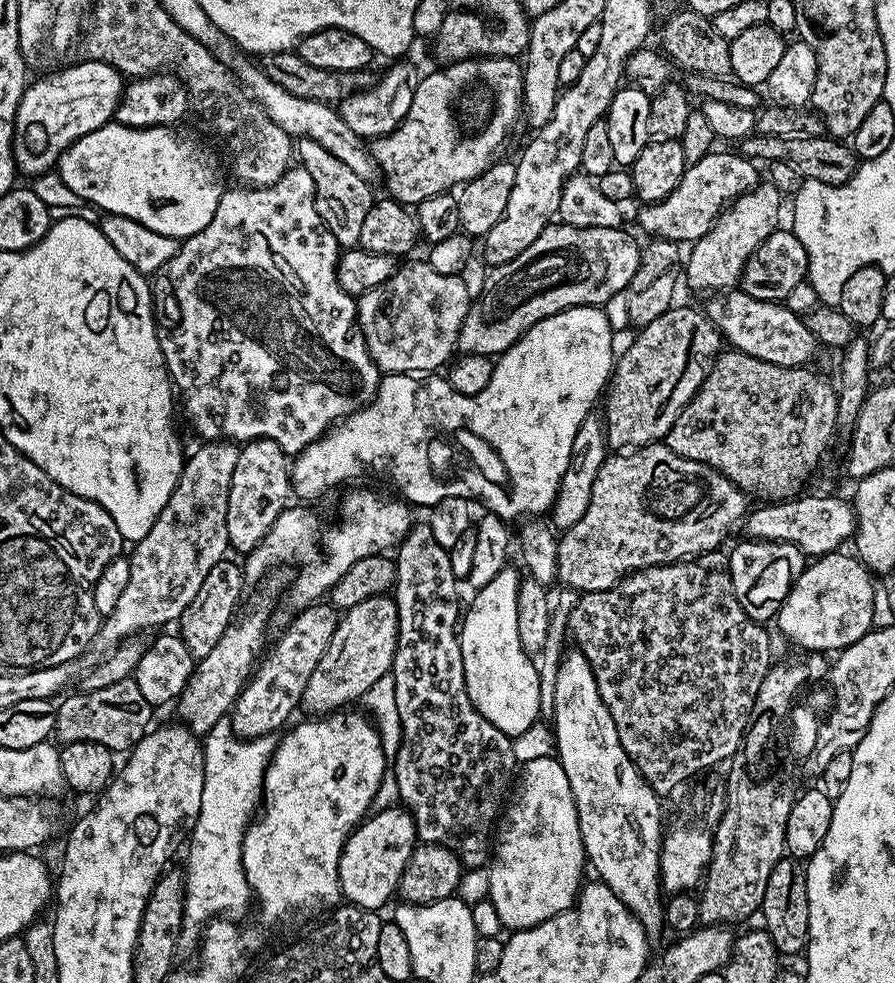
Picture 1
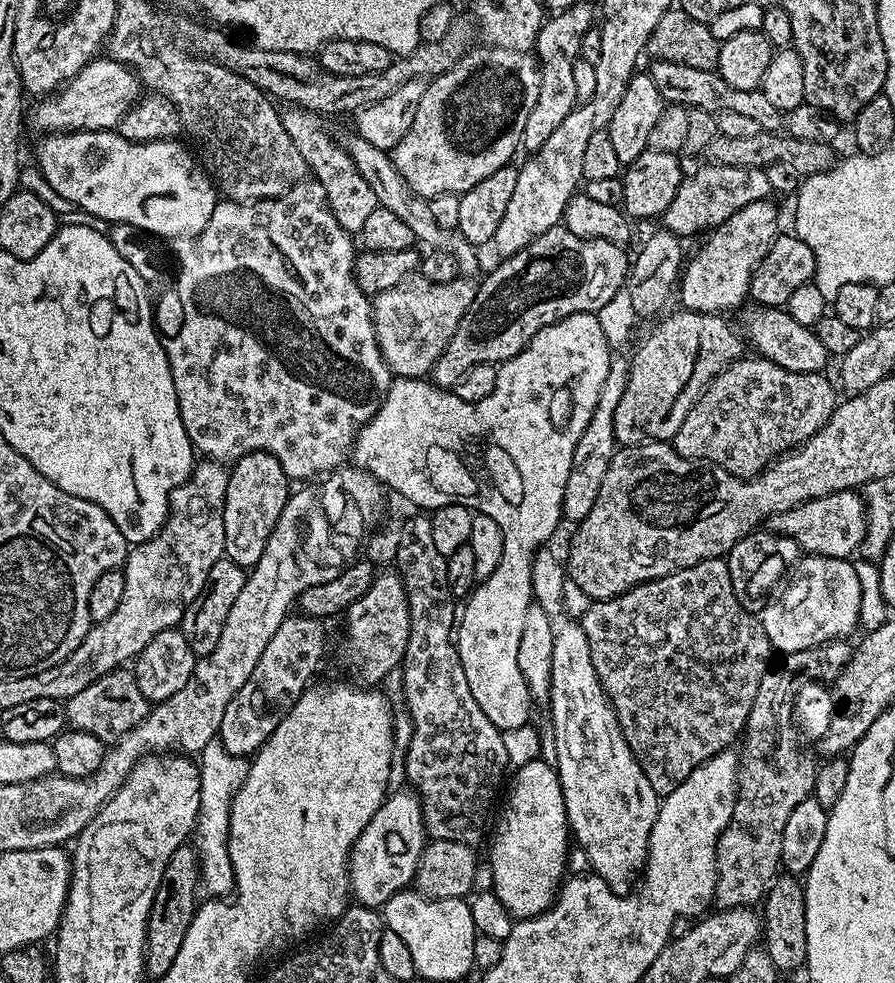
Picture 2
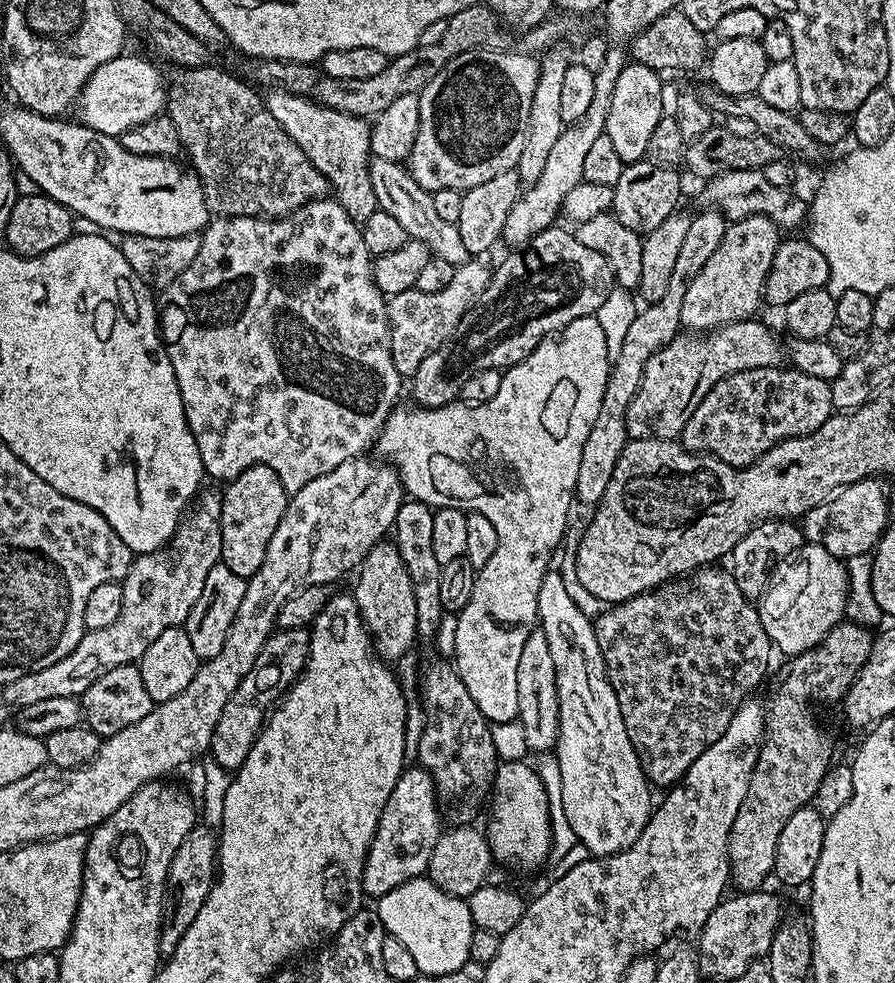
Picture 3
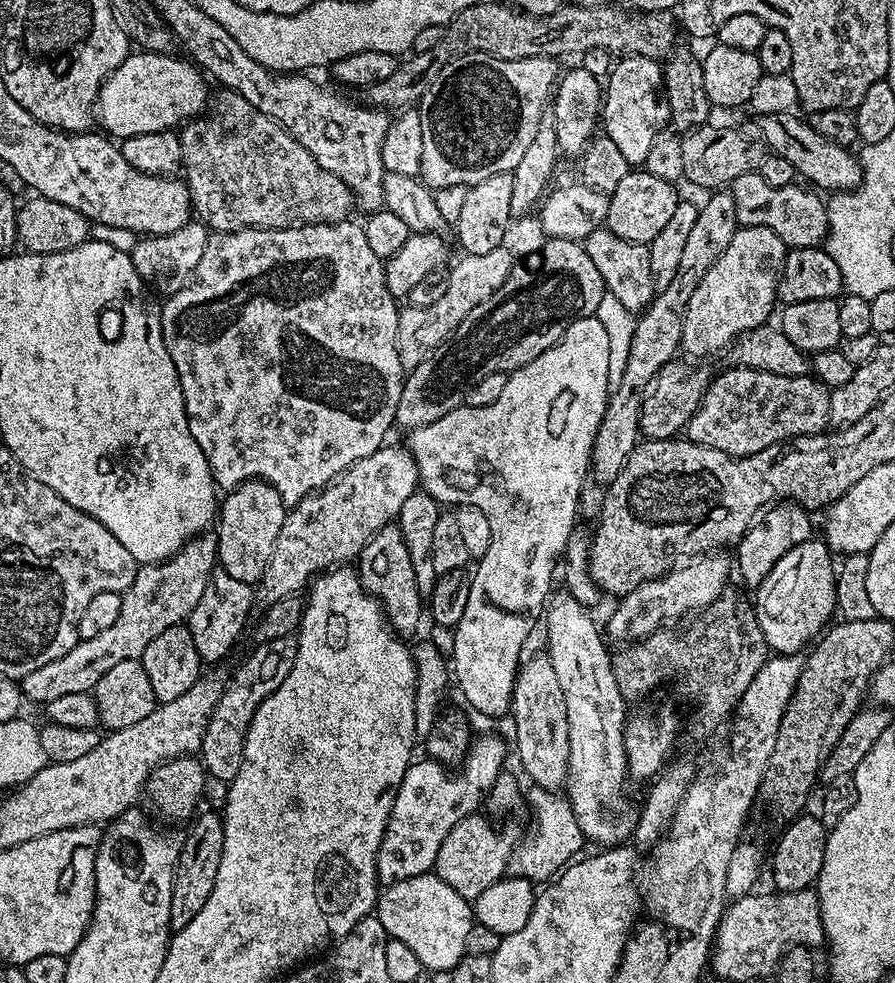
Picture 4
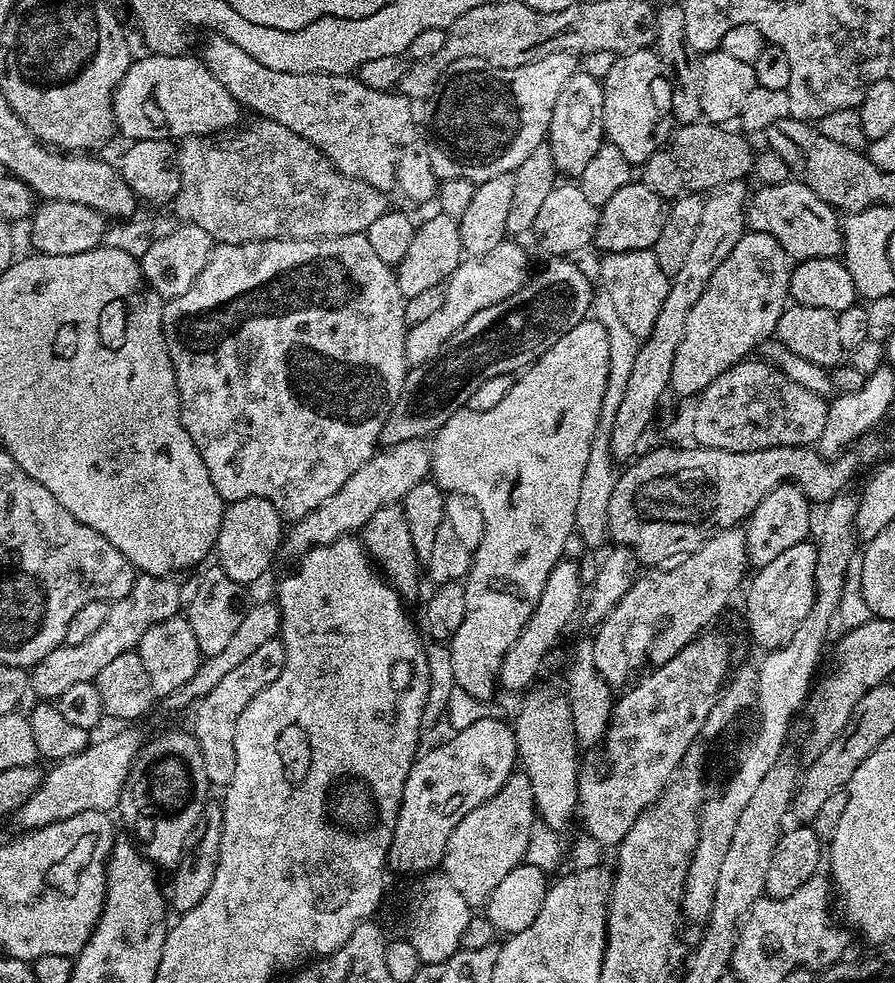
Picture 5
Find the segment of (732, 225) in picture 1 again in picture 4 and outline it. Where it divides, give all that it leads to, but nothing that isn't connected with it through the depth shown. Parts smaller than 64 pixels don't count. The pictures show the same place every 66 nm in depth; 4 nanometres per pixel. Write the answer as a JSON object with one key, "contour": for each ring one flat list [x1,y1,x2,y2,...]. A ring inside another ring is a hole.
{"contour":[[750,226,749,228,737,227,734,238,730,238,730,246,718,254,714,266,702,274,702,282,690,294,690,302,686,306,684,325,682,326,682,338,680,347,692,356,712,356,719,348,727,349,729,345,740,339,743,332,754,330,760,324,769,323,772,307,777,307,776,280,780,276,780,270,784,265,786,246,774,230,766,226]]}

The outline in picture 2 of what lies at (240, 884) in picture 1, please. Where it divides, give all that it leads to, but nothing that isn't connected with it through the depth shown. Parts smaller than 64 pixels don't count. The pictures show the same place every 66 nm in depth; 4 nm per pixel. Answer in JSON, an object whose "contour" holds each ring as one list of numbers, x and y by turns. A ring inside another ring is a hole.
{"contour":[[213,742,206,745,198,754,200,769,200,813,196,819,194,847,200,854,200,879,211,895,224,898,233,891,234,872,228,853,228,827,230,826,230,810,232,799,248,773,249,761,242,756,230,754,219,744]]}

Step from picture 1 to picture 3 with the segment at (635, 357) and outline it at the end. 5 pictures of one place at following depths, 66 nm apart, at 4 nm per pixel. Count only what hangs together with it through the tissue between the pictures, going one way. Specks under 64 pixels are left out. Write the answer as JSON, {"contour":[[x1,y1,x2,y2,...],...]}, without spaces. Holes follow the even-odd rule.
{"contour":[[760,318,739,320,699,334,678,334,646,362,642,382,626,410,626,430,634,440,676,440,698,402,720,380,746,370,779,368,780,340]]}

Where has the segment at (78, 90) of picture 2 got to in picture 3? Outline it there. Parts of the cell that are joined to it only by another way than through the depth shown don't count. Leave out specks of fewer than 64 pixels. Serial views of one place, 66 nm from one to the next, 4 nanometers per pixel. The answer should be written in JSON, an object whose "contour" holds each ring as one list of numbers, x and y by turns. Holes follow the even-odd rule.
{"contour":[[121,54,94,72,80,92,79,123,96,131,119,138,122,133,150,122,166,108,166,80,148,60,140,56]]}

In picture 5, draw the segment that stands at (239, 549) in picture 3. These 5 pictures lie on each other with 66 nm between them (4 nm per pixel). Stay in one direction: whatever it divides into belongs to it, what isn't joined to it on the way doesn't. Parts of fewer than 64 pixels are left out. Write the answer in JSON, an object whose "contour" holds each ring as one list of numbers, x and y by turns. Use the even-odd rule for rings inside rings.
{"contour":[[251,496,241,500,231,501,224,509,222,526,218,530,218,538,214,549,218,567,234,582,245,586,252,586,255,580,260,580,268,572,272,559,282,548,282,541,286,535,286,524,280,512,266,498]]}

